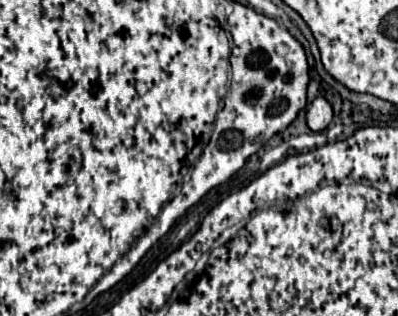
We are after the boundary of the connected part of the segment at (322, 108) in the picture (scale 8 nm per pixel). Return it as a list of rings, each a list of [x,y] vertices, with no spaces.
[[[317,97],[307,109],[307,125],[311,127],[311,131],[323,131],[327,129],[331,119],[333,119],[331,105],[327,103],[327,99]]]

